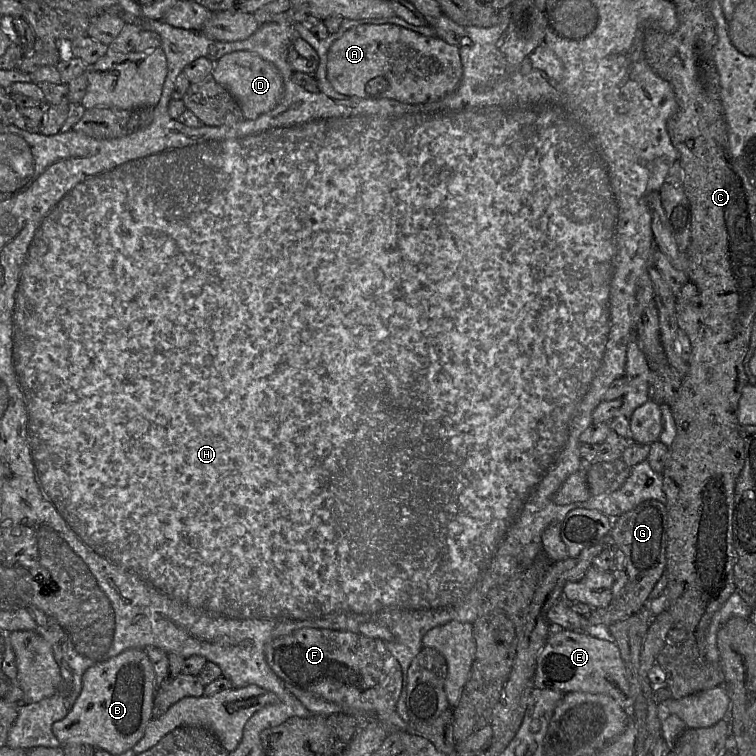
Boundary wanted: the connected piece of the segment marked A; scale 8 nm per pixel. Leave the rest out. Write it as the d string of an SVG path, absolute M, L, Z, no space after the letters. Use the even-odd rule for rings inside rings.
M394 24L355 26L333 42L328 51L327 78L337 92L348 96L423 104L454 92L462 76L458 46Z

